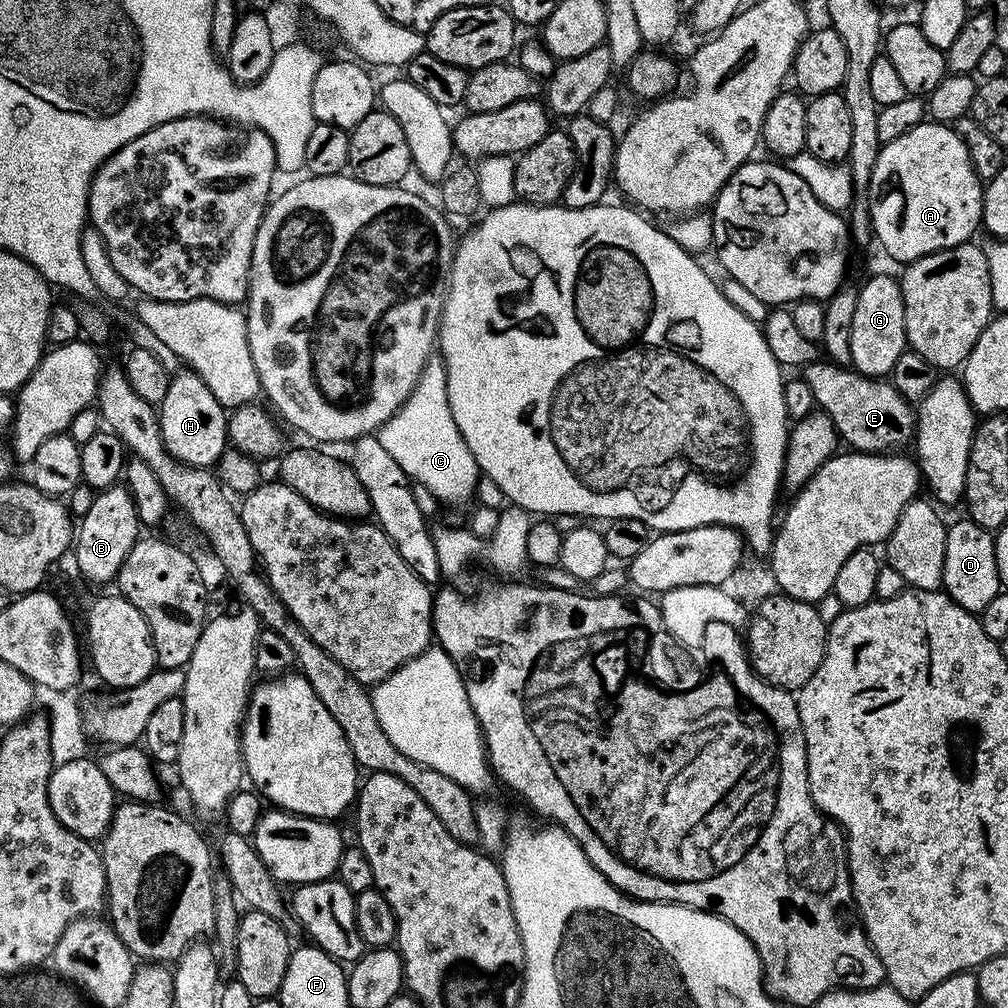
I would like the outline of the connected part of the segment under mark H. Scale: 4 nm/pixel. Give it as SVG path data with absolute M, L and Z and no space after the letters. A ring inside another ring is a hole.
M181 370L169 379L166 398L158 405L158 415L166 450L190 468L211 469L229 447L229 413L196 372Z

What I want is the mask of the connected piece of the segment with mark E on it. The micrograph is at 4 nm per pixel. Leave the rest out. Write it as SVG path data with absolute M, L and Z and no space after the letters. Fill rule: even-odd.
M831 362L805 364L802 379L810 386L812 399L832 419L836 425L836 435L848 443L849 449L869 454L892 454L904 443L913 439L916 430L916 412L913 405L887 379L863 376L862 373Z

